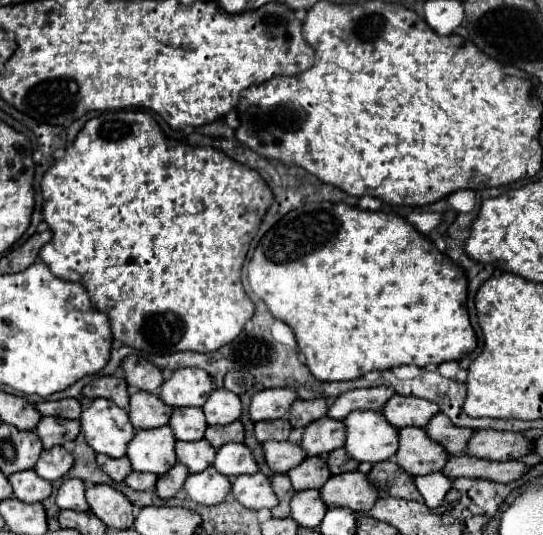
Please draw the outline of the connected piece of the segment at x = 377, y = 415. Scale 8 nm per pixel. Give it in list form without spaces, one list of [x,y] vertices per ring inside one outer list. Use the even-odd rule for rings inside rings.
[[[356,410],[350,412],[348,418],[344,420],[348,434],[346,434],[346,452],[358,460],[358,462],[382,462],[382,460],[390,460],[394,456],[394,452],[398,450],[398,428],[394,428],[384,416],[382,412],[374,412],[374,410]]]

